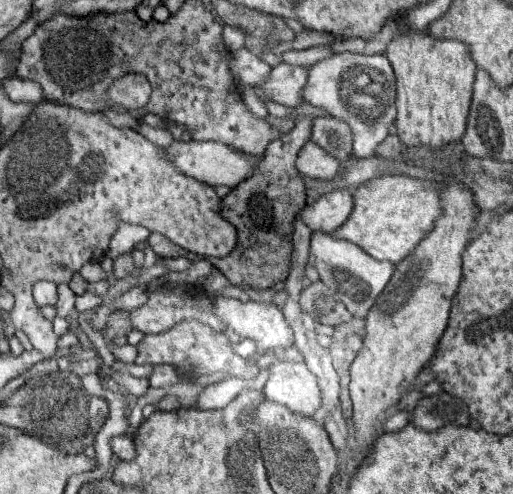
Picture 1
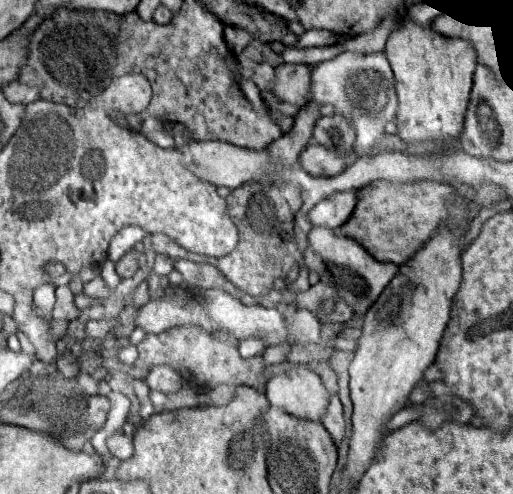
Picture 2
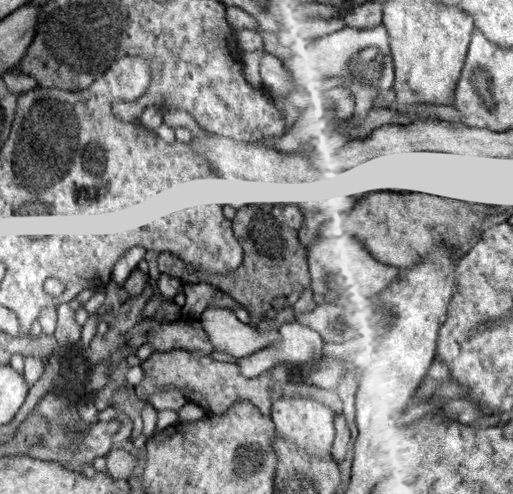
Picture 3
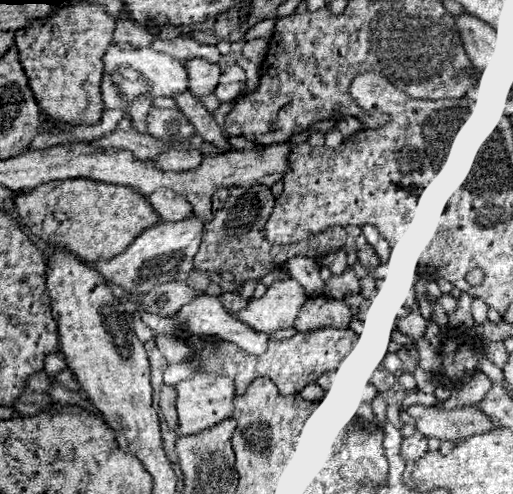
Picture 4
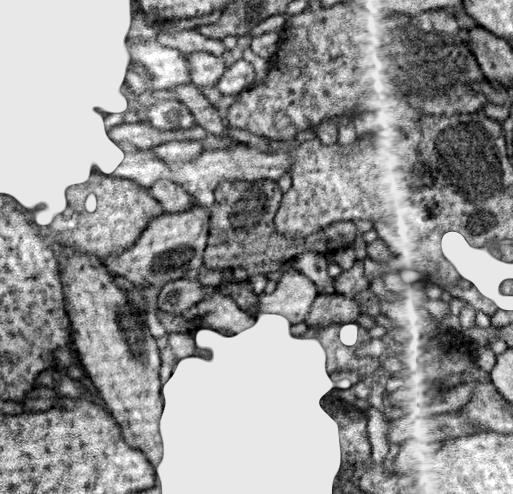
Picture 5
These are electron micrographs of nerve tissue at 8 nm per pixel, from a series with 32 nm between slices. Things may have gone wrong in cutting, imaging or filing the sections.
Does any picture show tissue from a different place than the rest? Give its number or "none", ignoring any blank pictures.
none

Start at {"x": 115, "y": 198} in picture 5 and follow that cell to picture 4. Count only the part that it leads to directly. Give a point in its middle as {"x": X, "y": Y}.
{"x": 94, "y": 221}

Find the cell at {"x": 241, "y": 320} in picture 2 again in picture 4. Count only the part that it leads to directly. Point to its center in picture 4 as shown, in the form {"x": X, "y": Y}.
{"x": 277, "y": 311}

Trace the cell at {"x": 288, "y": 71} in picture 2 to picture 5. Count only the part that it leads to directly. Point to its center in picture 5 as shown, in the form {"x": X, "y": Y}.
{"x": 205, "y": 70}

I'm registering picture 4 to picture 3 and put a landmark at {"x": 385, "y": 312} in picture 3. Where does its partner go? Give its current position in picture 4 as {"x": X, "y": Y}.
{"x": 108, "y": 305}

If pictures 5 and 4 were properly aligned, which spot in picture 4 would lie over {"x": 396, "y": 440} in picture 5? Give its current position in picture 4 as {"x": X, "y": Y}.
{"x": 411, "y": 457}

